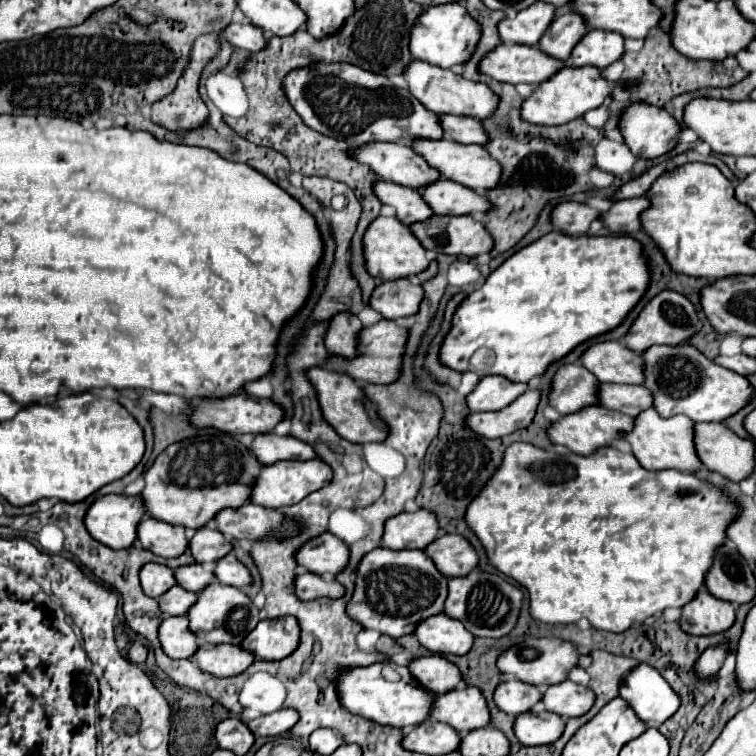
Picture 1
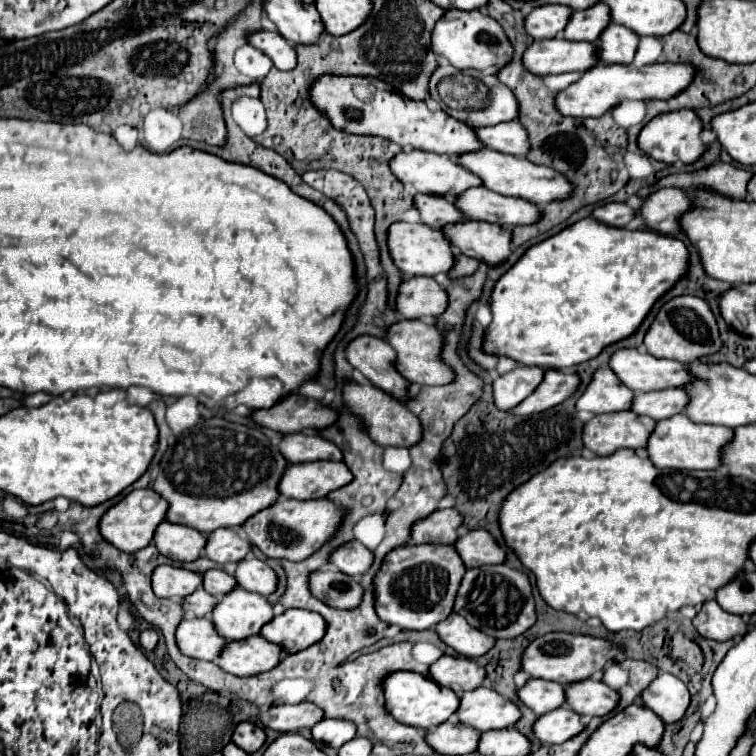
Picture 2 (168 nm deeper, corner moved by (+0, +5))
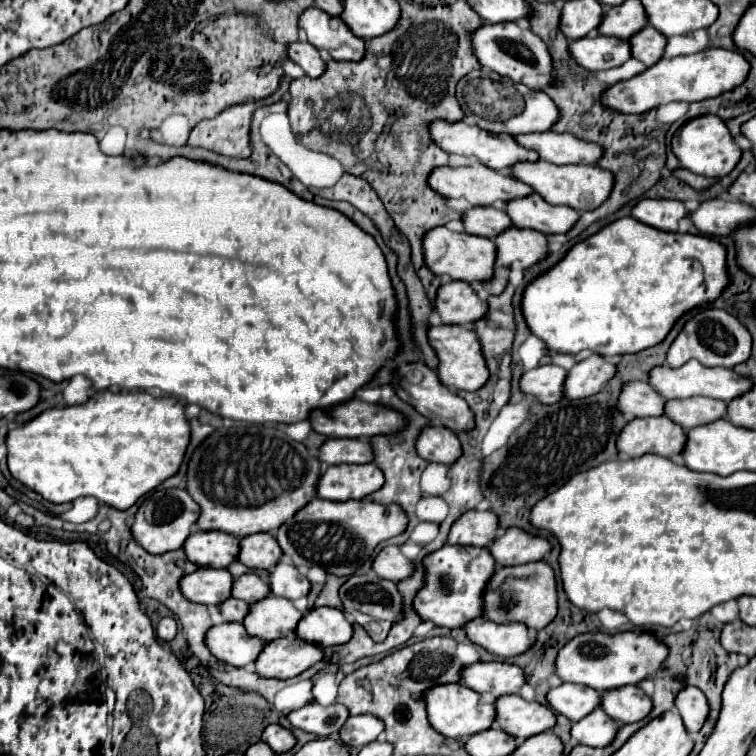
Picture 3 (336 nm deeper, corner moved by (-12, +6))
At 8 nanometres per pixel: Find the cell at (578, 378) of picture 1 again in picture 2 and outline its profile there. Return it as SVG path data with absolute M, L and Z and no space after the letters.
M602 367L594 373L592 383L586 387L584 395L578 399L576 407L580 411L600 413L616 413L632 409L634 391L628 389L610 367Z

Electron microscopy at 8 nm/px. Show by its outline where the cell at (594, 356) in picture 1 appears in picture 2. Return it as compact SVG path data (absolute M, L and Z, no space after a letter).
M620 349L610 359L610 369L628 385L634 393L662 391L670 387L686 387L696 377L678 361L656 359L640 349Z

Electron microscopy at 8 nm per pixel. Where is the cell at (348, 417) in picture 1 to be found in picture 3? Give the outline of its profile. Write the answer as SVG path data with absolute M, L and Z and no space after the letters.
M434 424L420 430L420 436L416 438L416 452L428 462L438 462L446 466L462 454L458 436L452 430Z

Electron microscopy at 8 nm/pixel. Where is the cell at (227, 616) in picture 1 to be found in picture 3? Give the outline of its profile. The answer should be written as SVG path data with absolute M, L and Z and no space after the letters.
M266 596L264 600L250 606L248 616L244 616L242 624L248 634L272 642L280 636L288 636L294 632L302 612L298 612L290 600L278 596Z

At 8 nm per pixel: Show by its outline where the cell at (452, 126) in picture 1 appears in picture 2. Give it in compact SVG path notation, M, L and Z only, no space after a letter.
M518 121L500 123L488 129L476 129L480 141L500 153L510 153L516 157L526 157L530 151L528 131Z

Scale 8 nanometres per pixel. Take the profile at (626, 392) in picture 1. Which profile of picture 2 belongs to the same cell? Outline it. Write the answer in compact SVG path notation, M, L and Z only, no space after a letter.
M664 389L660 393L638 393L634 397L632 411L662 421L678 413L684 413L686 405L688 405L688 395L684 389Z

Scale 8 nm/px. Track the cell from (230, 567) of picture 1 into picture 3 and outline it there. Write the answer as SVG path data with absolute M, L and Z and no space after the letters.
M278 562L274 568L270 568L268 584L274 596L282 596L288 600L306 596L310 590L310 580L302 576L298 568L288 562Z

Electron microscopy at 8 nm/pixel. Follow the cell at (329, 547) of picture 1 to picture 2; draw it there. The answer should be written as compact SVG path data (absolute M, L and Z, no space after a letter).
M352 541L336 549L330 557L330 563L338 567L342 573L362 575L372 567L374 553L368 547L364 547L360 541Z

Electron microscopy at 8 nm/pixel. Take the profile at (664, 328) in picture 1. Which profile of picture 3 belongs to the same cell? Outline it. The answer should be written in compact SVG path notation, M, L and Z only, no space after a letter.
M704 308L696 316L692 316L676 336L676 340L670 344L666 362L672 368L678 368L680 364L686 364L690 358L698 360L704 366L724 366L724 368L734 368L736 364L748 360L750 356L750 334L748 330L726 310L718 308Z

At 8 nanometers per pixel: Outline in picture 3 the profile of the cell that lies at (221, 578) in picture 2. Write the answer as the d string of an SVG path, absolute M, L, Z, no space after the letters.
M248 572L248 574L242 574L240 578L234 580L232 584L232 596L234 598L240 598L244 600L246 604L254 604L258 600L262 600L266 594L268 594L268 582L262 580L258 574L254 572Z

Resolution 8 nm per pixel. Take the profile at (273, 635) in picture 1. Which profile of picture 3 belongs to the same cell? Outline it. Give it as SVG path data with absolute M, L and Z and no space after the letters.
M312 608L302 616L294 634L320 648L332 648L352 638L352 622L338 608Z

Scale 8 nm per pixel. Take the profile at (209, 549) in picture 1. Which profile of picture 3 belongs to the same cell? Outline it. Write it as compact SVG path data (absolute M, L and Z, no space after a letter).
M252 534L252 536L244 536L240 540L240 556L238 560L248 566L248 568L272 568L278 558L280 558L282 550L276 542L276 538L272 534Z

